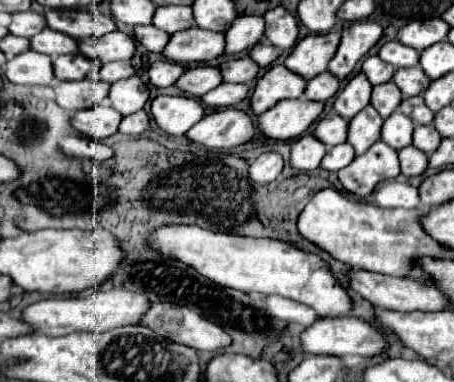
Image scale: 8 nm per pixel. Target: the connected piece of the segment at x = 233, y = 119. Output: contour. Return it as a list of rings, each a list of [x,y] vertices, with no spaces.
[[[223,109],[205,115],[187,131],[193,143],[217,149],[231,149],[249,143],[257,133],[253,119],[239,109]]]

